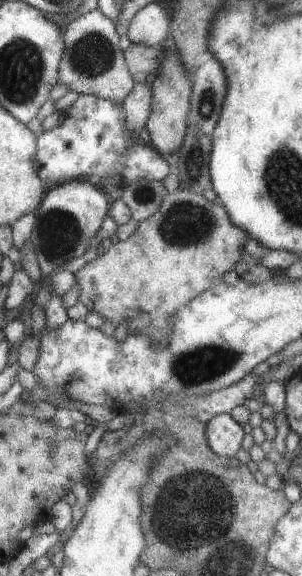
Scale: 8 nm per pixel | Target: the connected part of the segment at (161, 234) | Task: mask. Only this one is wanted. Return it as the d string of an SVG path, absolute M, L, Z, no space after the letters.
M175 189L172 192L166 193L161 198L160 206L156 209L156 212L151 214L146 220L140 221L129 237L125 240L117 241L113 245L108 244L104 254L90 260L84 264L82 268L76 270L74 274L71 274L75 280L76 288L79 290L76 302L82 302L87 311L94 311L96 314L100 314L104 321L108 320L108 322L111 322L115 328L119 323L125 322L127 334L155 333L156 337L159 337L164 341L165 330L169 328L169 319L173 313L180 307L183 307L189 300L192 300L195 296L204 292L207 288L222 282L223 274L234 269L236 262L241 260L240 250L243 248L246 239L248 239L247 234L241 228L234 226L230 222L230 219L221 204L207 200L202 194L193 193L186 189Z

